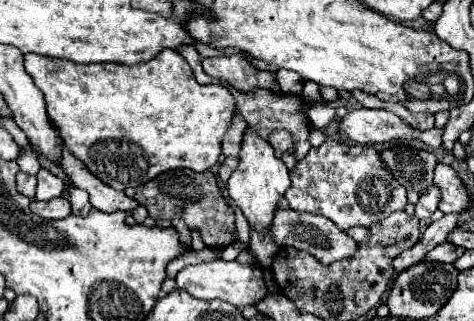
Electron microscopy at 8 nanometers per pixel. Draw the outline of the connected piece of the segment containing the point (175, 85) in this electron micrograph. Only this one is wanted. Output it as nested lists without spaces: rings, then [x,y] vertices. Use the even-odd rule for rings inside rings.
[[[164,49],[152,61],[134,67],[120,63],[80,65],[28,53],[24,55],[24,69],[44,93],[48,117],[60,129],[68,149],[72,149],[100,181],[118,191],[126,187],[138,189],[152,177],[170,169],[192,169],[202,173],[218,163],[220,143],[235,112],[234,97],[224,85],[198,85],[188,61],[178,51]]]

